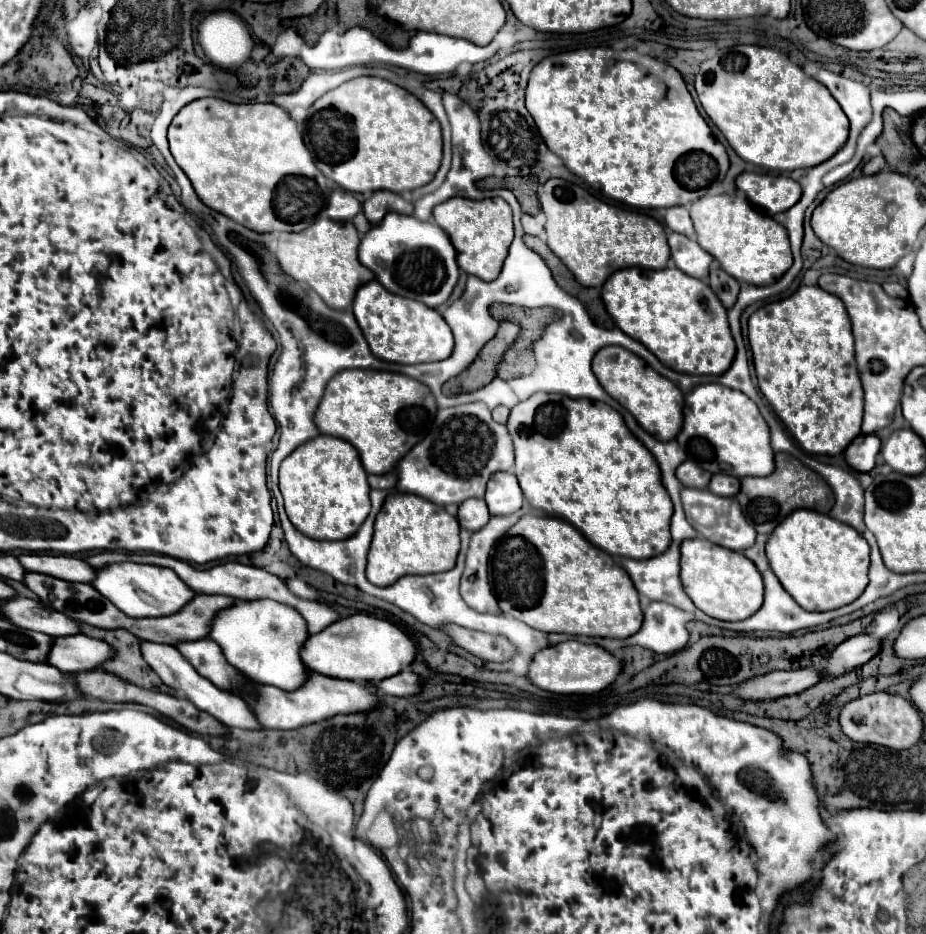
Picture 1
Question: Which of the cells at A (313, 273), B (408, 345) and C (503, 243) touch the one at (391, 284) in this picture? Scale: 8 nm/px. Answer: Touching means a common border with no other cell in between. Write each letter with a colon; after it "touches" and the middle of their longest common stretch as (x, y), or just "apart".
A: touches (361, 262)
B: touches (403, 296)
C: touches (450, 241)

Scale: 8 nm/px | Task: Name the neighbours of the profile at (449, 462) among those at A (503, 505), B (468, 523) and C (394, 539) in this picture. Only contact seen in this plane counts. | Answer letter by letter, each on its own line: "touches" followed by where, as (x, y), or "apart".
A: touches (487, 483)
B: touches (470, 498)
C: touches (417, 496)

